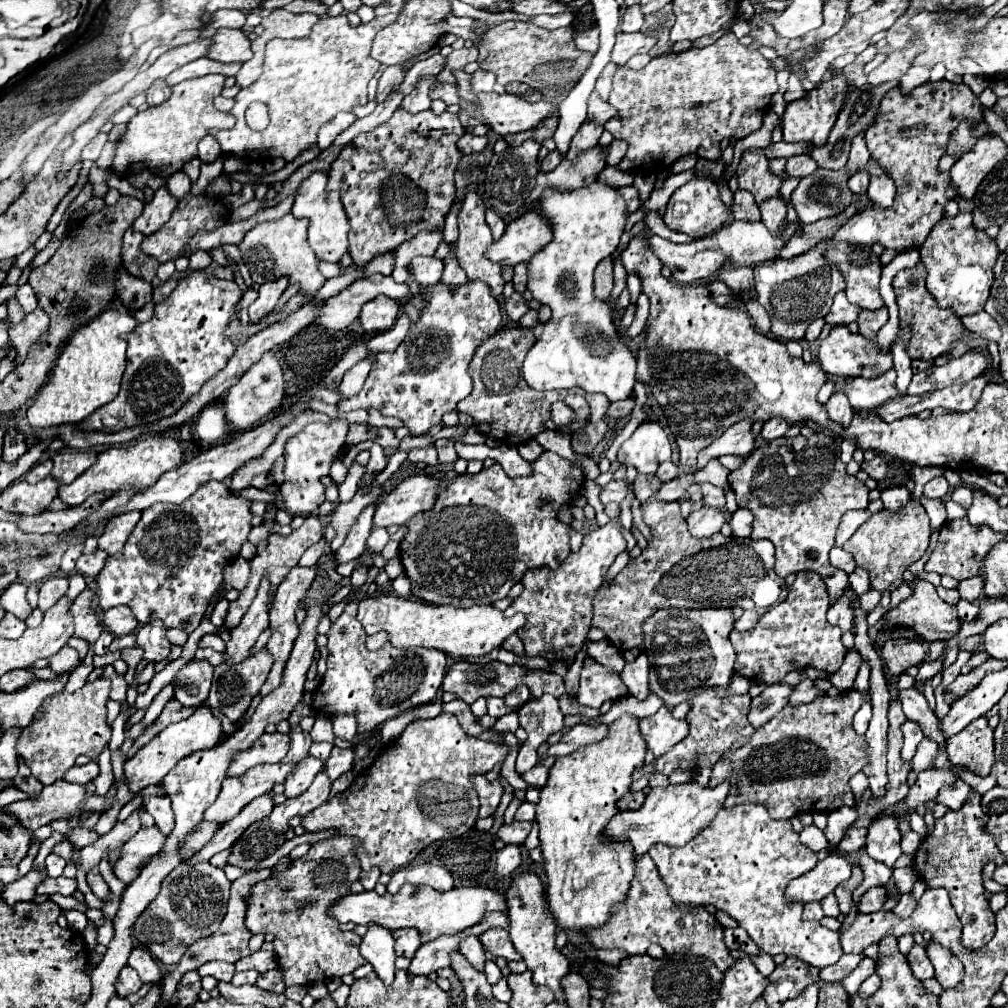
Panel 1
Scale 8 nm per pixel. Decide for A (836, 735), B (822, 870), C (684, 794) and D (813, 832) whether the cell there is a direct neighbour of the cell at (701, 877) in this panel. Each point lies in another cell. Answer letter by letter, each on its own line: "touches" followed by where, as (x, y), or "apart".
A: touches (760, 804)
B: touches (792, 880)
C: touches (689, 839)
D: touches (805, 844)

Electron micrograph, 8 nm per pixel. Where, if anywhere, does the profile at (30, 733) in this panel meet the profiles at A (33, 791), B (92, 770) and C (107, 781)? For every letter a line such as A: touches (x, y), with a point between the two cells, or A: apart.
A: touches (30, 770)
B: touches (68, 770)
C: touches (102, 751)

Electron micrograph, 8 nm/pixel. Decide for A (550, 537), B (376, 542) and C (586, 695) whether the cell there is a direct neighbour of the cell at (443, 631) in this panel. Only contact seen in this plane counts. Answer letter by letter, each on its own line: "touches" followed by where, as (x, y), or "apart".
A: touches (450, 604)
B: apart
C: apart

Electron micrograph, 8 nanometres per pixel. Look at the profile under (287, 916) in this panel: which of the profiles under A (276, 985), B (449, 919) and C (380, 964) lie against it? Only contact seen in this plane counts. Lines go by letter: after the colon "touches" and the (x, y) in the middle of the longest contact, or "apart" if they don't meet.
A: touches (282, 975)
B: touches (333, 904)
C: touches (359, 951)

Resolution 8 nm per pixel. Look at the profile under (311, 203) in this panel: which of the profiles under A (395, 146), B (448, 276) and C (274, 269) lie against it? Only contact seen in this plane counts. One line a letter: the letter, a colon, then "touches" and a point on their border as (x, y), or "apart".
A: touches (343, 208)
B: apart
C: touches (306, 234)

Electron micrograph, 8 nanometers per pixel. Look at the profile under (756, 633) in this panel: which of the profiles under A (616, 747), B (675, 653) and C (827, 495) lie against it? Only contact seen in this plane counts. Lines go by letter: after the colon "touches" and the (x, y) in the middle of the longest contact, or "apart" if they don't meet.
A: apart
B: touches (734, 650)
C: touches (827, 590)

